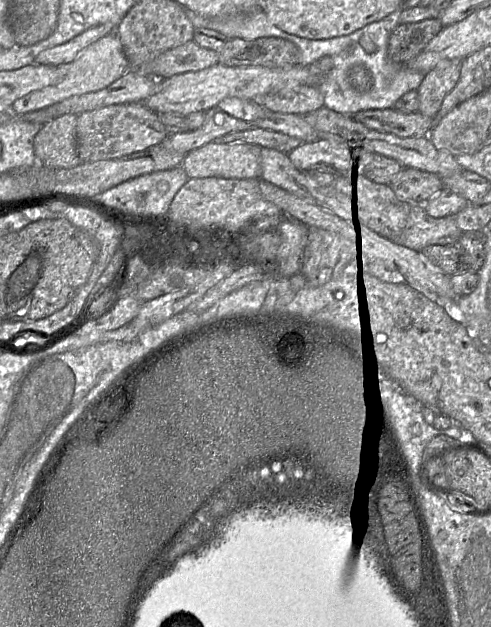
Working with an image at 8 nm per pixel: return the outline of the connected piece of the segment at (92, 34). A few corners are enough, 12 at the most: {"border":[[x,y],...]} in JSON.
{"border":[[116,25],[87,29],[68,42],[46,49],[35,64],[66,65]]}

